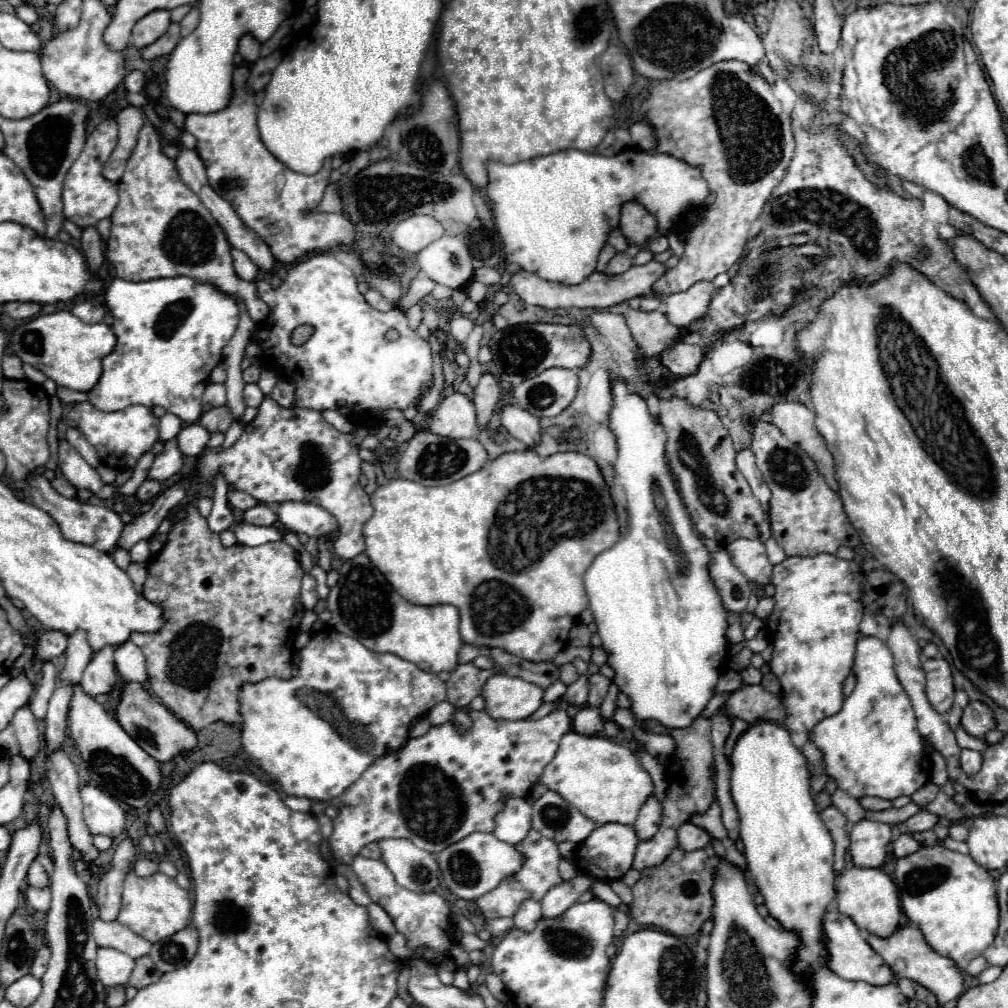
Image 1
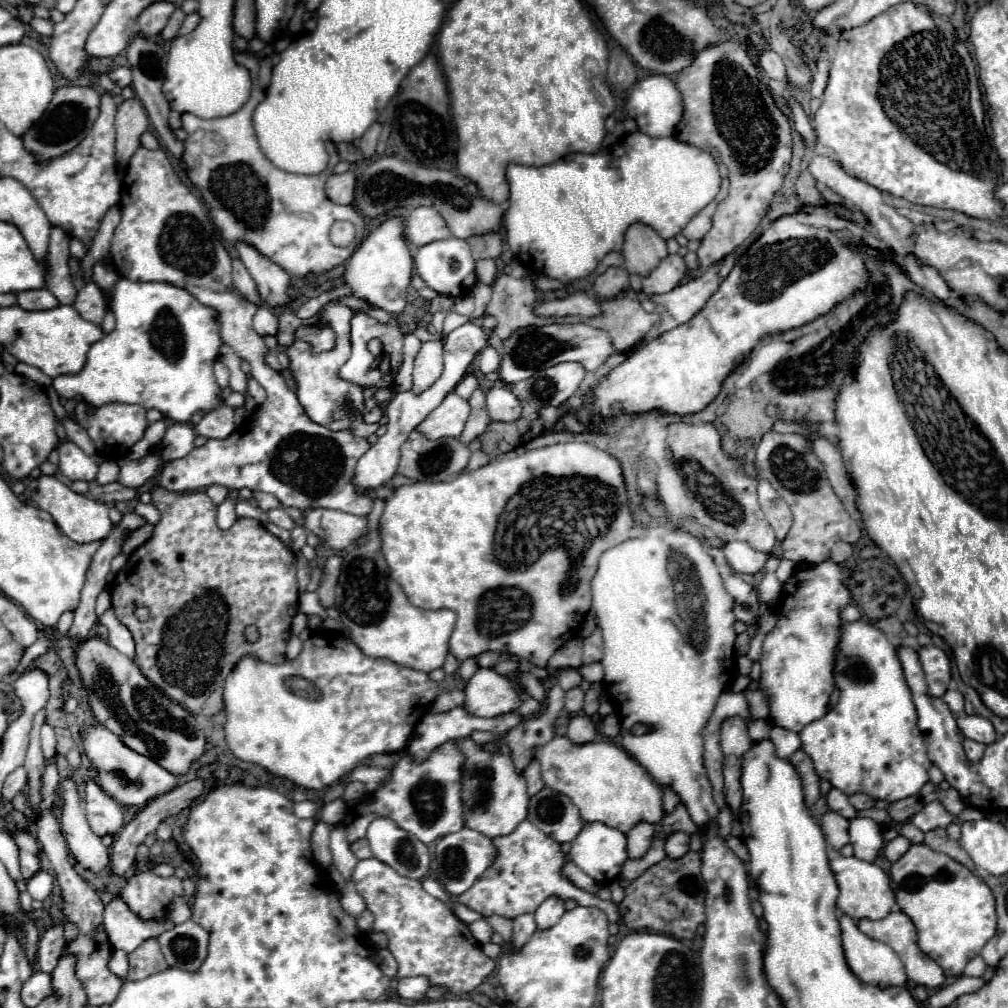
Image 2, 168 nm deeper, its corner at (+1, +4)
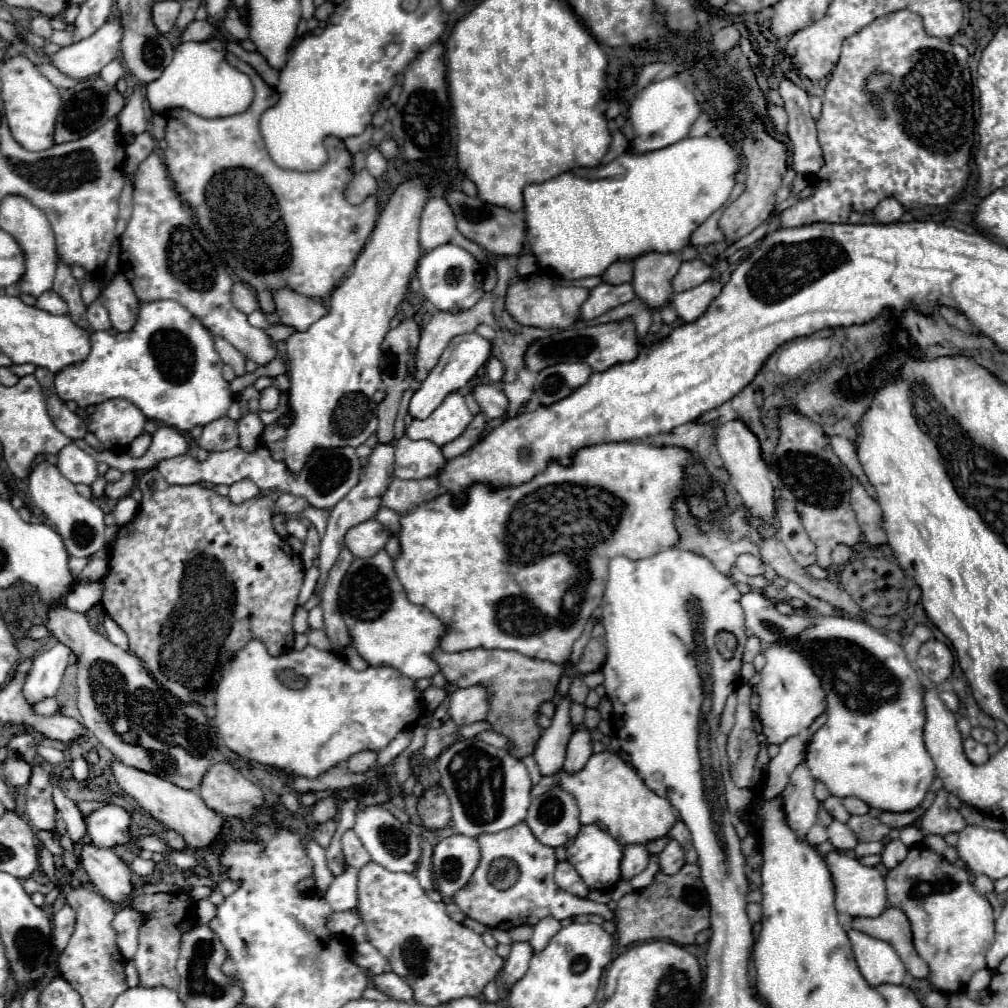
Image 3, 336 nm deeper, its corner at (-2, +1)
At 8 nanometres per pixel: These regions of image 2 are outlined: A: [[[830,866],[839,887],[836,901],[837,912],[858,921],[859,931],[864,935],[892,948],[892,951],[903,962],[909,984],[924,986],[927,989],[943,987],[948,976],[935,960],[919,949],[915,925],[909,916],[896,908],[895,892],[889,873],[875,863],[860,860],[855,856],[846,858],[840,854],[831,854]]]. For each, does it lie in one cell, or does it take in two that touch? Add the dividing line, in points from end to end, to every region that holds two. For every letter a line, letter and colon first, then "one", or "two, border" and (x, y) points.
A: two, border (895, 909), (880, 919), (862, 918), (858, 921)

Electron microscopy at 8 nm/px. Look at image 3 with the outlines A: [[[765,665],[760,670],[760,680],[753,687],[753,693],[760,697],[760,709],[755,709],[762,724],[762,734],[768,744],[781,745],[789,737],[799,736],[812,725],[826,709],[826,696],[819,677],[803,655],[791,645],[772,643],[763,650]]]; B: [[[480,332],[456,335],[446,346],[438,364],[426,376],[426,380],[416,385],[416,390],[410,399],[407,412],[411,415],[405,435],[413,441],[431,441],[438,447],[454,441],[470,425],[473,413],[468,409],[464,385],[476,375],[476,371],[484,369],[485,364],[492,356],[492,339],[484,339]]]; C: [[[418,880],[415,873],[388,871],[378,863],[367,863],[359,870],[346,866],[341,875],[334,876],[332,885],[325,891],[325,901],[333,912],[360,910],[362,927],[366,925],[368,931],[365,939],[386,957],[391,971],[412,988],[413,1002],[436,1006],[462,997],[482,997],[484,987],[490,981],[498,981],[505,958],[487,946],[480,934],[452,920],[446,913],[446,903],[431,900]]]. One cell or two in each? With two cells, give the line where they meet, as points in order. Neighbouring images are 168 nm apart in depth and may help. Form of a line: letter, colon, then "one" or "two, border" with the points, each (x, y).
A: one
B: two, border (462, 391), (456, 389), (450, 392), (425, 418), (411, 418)
C: two, border (359, 870), (356, 882), (356, 908)

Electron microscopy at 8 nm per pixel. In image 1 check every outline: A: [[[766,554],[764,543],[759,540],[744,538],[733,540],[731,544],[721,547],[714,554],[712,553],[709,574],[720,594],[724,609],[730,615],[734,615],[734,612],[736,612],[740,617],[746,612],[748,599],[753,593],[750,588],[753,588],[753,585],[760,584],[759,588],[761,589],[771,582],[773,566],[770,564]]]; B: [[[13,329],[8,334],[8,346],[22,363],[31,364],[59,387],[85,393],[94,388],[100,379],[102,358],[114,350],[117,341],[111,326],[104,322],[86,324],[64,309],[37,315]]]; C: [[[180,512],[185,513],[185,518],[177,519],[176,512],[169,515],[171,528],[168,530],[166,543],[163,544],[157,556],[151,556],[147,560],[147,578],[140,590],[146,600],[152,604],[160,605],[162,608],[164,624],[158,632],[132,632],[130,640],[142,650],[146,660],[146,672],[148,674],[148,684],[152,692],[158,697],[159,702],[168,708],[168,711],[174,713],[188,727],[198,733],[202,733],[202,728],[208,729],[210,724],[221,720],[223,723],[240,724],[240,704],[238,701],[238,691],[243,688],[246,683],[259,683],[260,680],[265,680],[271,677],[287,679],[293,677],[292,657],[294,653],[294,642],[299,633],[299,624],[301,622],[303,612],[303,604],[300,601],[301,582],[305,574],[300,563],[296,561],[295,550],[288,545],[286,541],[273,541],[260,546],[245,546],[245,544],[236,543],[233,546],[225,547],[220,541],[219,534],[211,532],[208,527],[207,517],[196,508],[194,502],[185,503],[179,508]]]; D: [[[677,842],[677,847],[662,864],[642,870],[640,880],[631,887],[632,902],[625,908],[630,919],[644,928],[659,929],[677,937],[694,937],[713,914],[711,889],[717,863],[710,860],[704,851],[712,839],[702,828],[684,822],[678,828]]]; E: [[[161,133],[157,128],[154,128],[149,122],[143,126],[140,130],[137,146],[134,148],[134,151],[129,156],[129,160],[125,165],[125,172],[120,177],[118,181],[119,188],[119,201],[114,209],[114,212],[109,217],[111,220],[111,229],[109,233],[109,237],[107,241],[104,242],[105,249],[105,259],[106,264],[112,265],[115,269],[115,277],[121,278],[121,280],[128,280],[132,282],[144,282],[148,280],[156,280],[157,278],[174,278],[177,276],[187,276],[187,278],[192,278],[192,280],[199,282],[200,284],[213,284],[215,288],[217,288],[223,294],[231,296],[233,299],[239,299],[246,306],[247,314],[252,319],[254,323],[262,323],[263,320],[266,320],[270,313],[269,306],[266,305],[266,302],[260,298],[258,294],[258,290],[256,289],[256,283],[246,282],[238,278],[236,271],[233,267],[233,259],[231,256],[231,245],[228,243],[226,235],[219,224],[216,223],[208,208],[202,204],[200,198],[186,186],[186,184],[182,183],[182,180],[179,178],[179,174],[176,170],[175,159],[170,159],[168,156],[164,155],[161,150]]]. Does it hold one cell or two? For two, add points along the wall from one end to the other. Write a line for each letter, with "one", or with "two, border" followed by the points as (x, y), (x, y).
A: two, border (725, 547), (725, 552), (735, 567), (752, 585)
B: one
C: one
D: two, border (677, 847), (679, 846), (686, 851), (703, 849)
E: one

